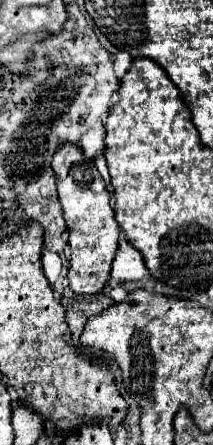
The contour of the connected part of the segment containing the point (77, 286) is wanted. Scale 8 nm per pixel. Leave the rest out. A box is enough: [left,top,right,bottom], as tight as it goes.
[53,145,119,295]

